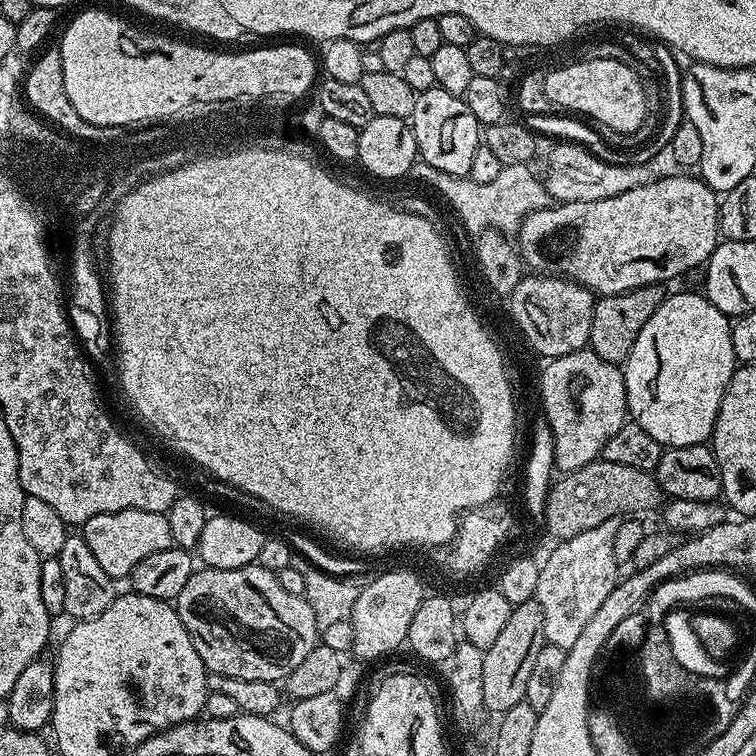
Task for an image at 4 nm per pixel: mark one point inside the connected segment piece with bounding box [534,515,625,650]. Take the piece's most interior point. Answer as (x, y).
(579, 573)

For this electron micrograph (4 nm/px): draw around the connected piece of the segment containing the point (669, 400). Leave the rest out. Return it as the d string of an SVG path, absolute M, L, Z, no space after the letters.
M696 292L665 295L658 310L650 314L650 322L638 330L634 350L630 350L622 365L629 417L664 448L711 441L724 391L738 367L732 341L733 321L724 316L718 306L710 303L707 296Z

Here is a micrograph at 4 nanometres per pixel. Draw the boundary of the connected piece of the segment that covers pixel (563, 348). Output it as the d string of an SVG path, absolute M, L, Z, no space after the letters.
M546 274L542 280L528 280L516 292L515 311L523 327L519 335L532 341L536 356L565 356L589 347L590 326L597 297L576 281L560 274Z

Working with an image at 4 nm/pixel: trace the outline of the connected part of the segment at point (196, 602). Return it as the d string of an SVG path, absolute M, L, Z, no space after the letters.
M258 563L247 564L234 570L218 570L217 568L205 568L203 566L197 567L186 582L186 586L182 586L182 594L178 594L178 598L174 602L174 607L177 614L182 618L182 626L186 626L186 630L194 642L194 650L198 650L204 667L207 668L209 672L217 672L230 678L254 678L255 680L283 682L287 680L290 673L305 660L306 654L310 654L310 650L316 648L318 643L318 629L316 619L314 618L314 610L310 610L310 606L304 600L303 596L289 594L282 586L282 582L278 582L275 572L264 569Z

